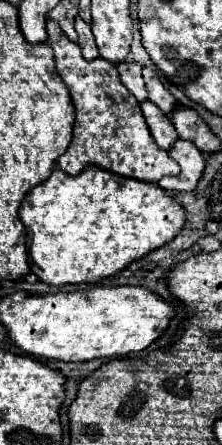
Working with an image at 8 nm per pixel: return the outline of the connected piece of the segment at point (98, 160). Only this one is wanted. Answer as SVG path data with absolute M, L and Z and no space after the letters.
M48 20L48 44L54 50L56 70L68 86L72 104L76 108L74 138L66 154L60 156L58 166L70 176L80 174L86 166L98 166L112 174L142 182L158 182L162 176L176 176L180 166L166 150L156 146L140 112L140 104L120 82L116 66L104 58L96 58L92 62L84 60L80 46L70 42L58 22L52 20Z

